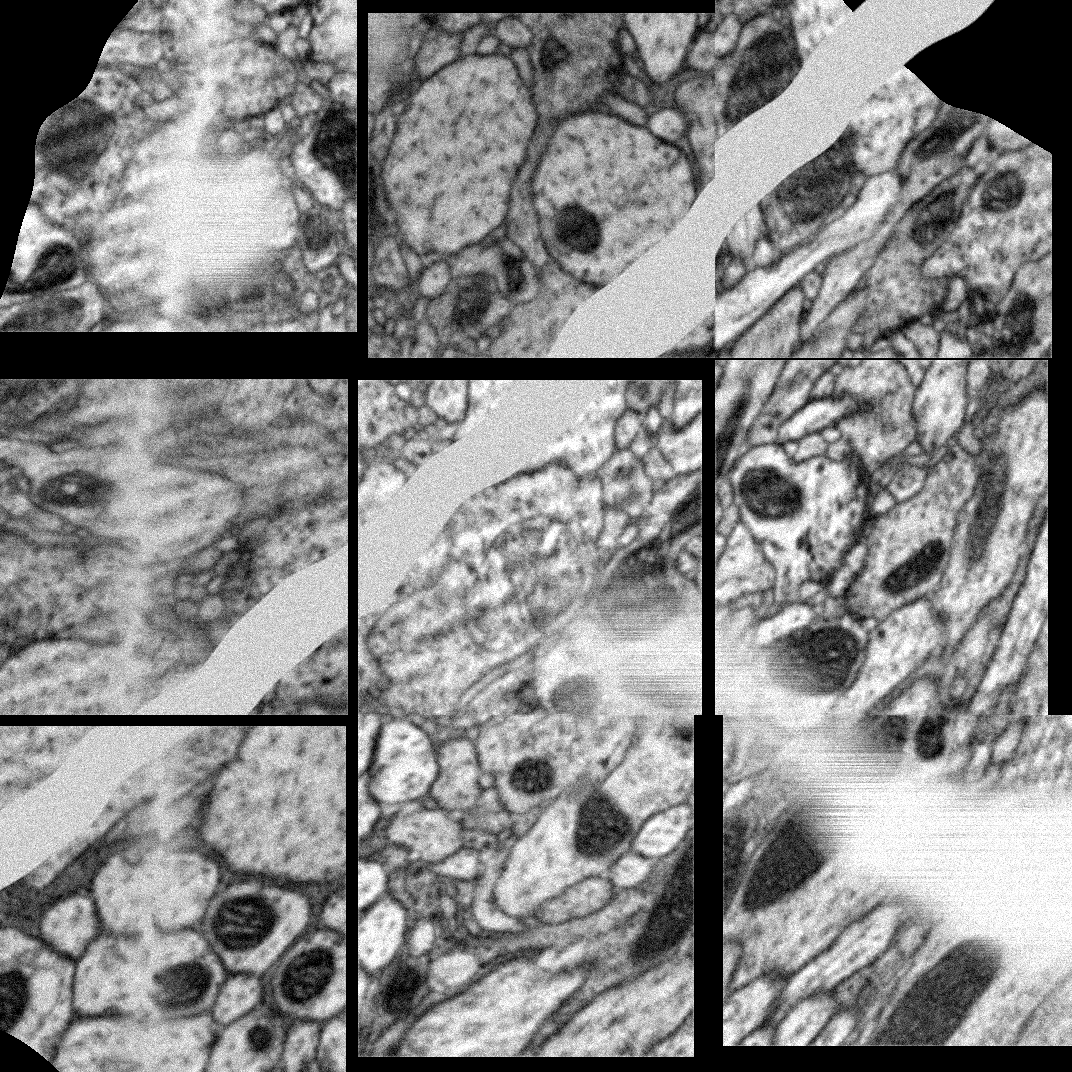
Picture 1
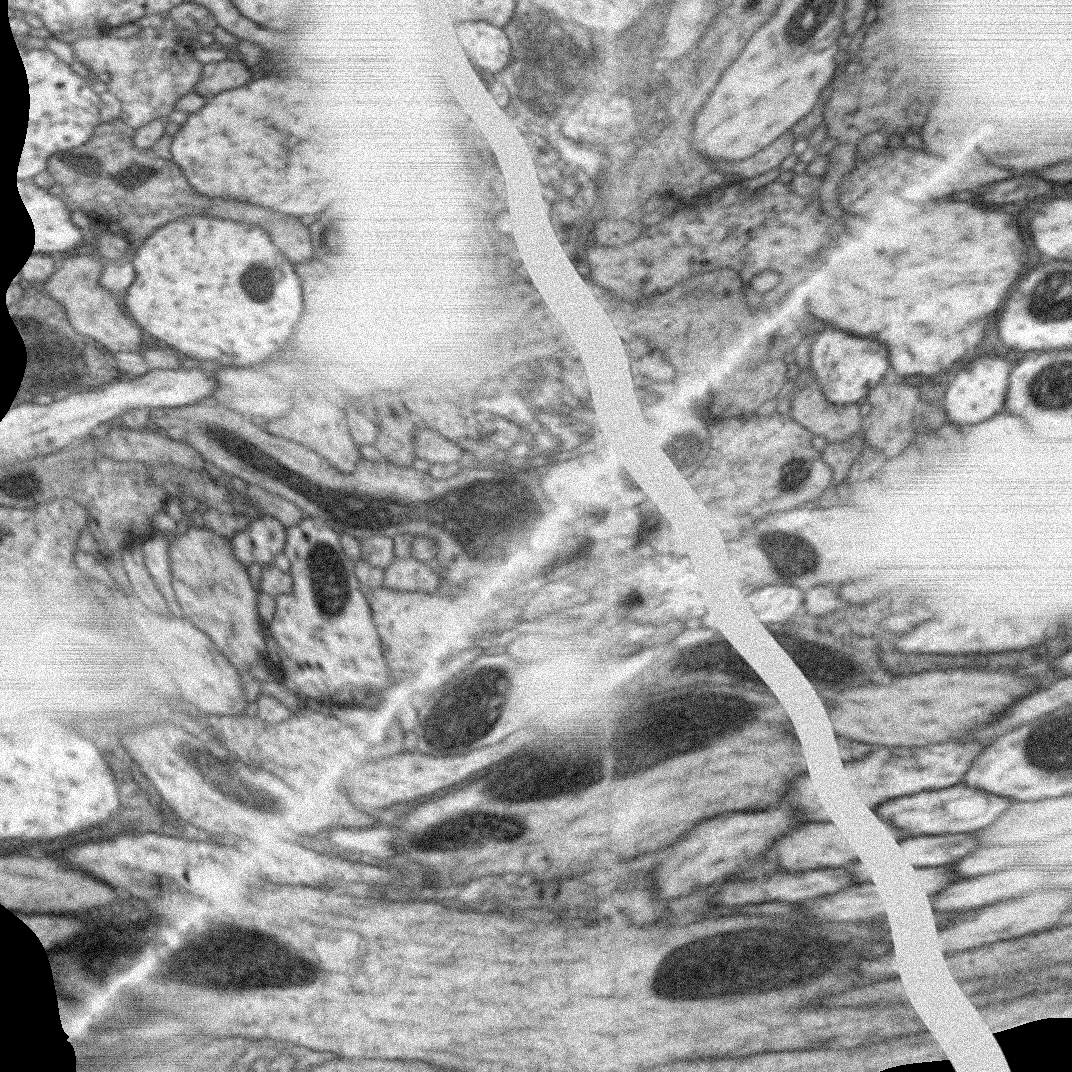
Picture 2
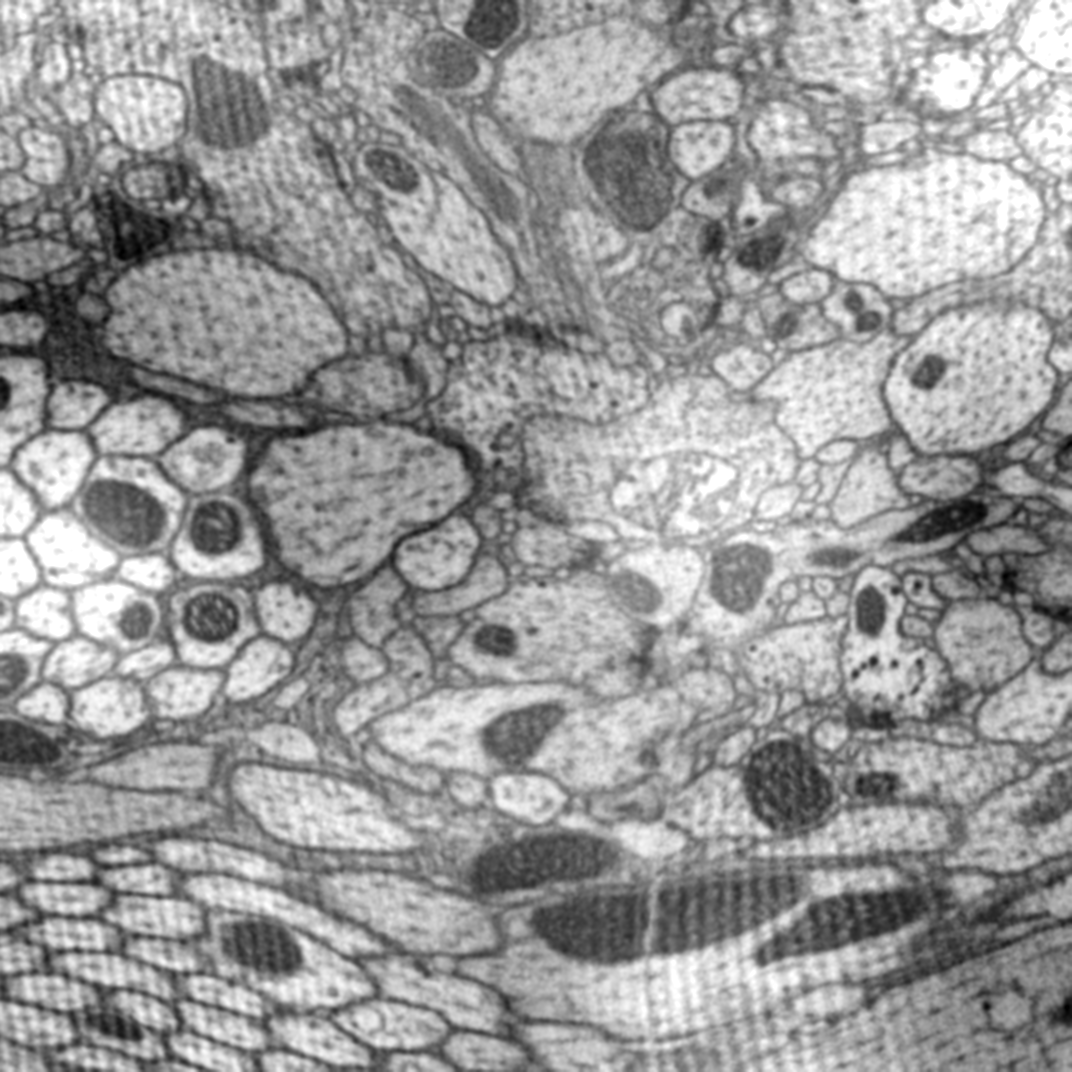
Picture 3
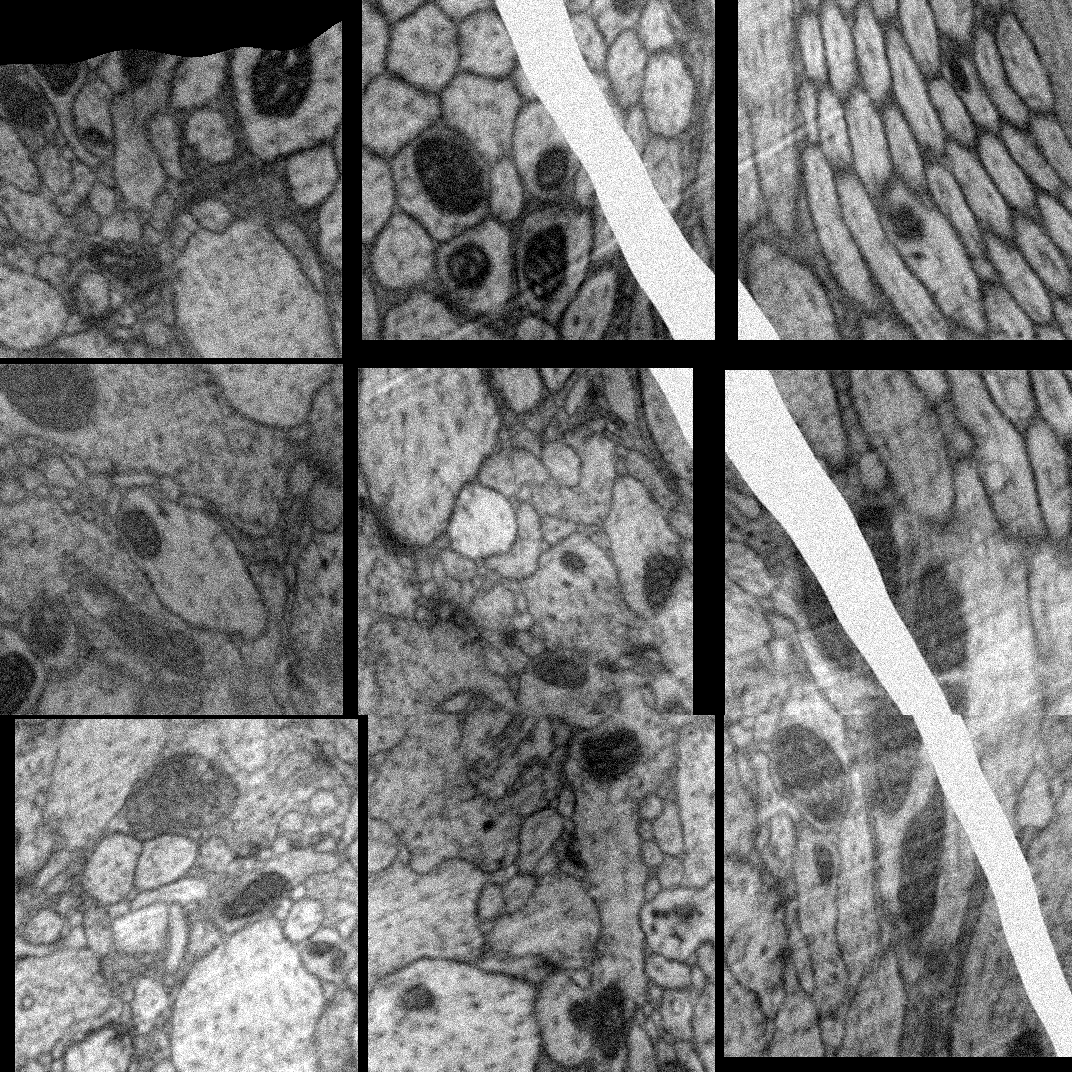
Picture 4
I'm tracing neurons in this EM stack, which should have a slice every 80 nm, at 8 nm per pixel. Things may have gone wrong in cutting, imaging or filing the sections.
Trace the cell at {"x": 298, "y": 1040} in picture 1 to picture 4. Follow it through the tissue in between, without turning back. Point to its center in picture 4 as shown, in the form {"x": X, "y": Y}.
{"x": 637, "y": 130}

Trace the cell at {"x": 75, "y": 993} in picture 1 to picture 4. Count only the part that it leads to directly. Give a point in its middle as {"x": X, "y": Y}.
{"x": 392, "y": 113}

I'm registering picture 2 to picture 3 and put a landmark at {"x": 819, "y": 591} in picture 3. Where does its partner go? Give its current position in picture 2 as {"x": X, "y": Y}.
{"x": 387, "y": 554}

